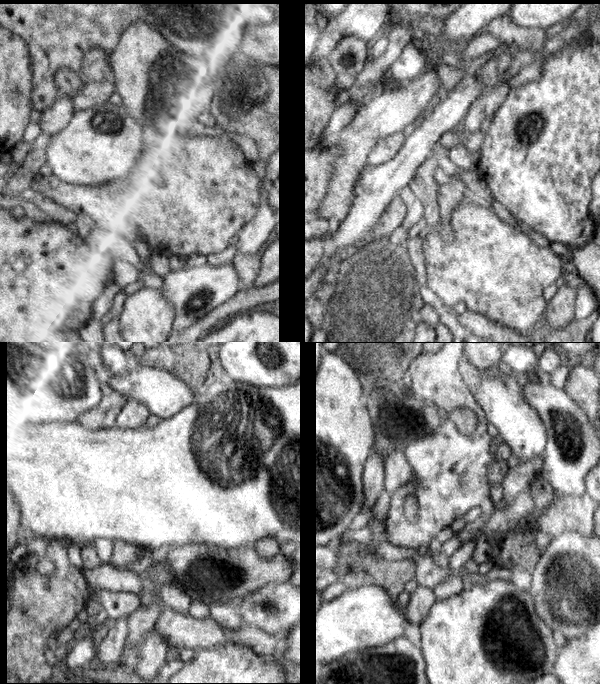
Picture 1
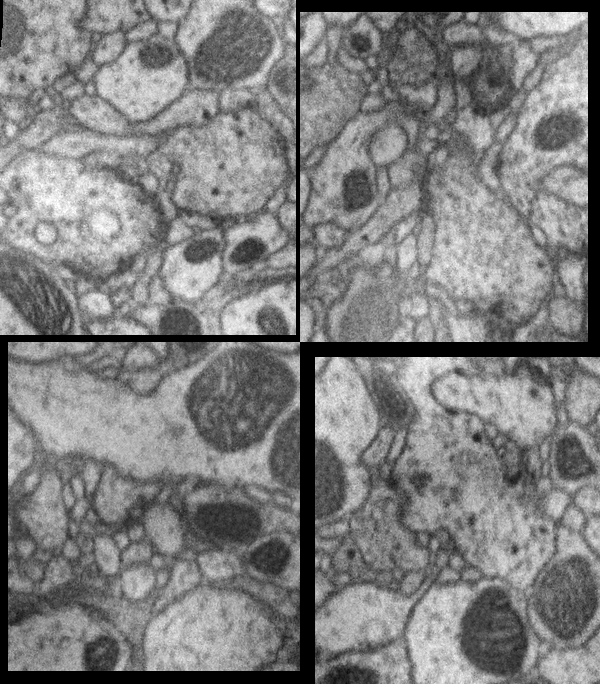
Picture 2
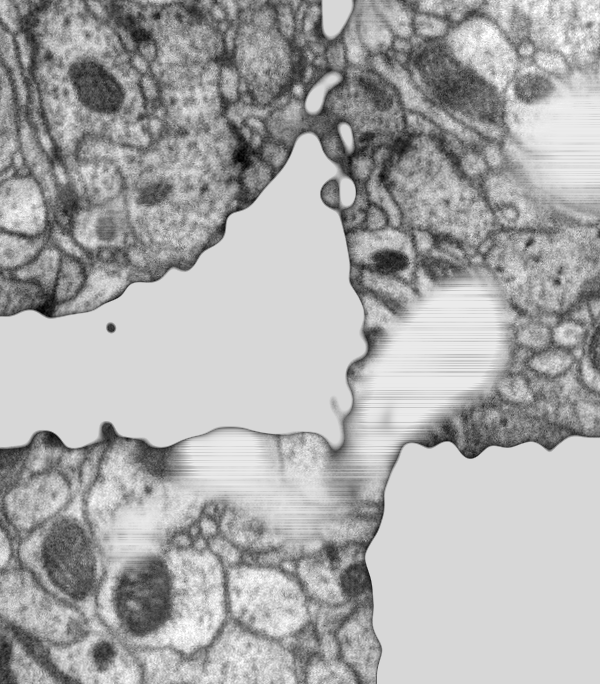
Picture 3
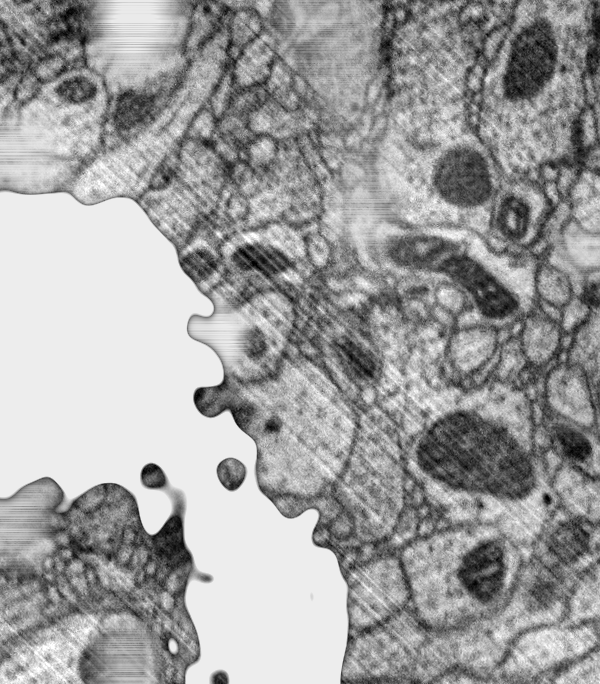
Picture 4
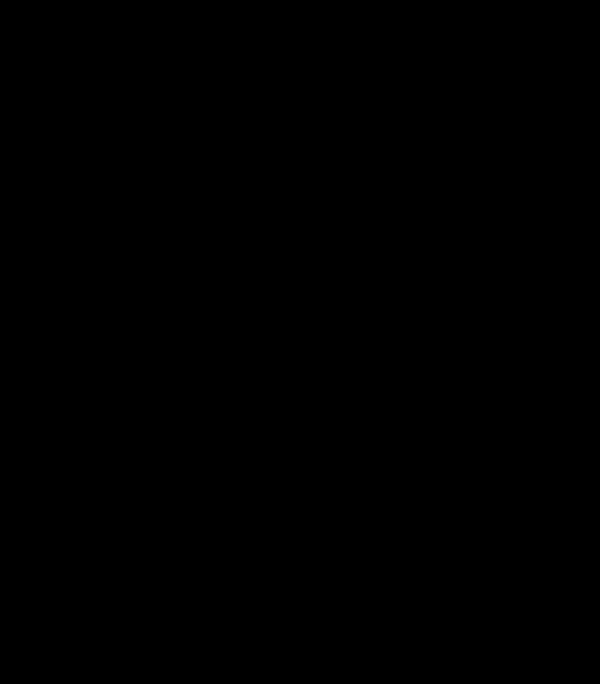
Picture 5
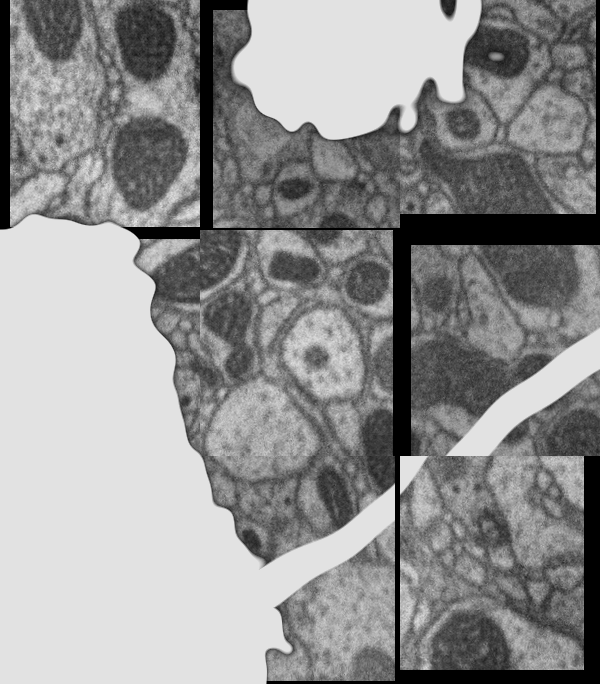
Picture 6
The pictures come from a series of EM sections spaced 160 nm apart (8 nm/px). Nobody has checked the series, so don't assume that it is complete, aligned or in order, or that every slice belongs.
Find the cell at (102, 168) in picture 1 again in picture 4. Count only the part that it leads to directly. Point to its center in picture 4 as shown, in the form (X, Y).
(65, 120)

